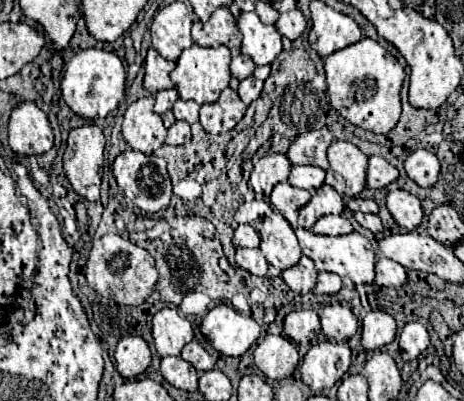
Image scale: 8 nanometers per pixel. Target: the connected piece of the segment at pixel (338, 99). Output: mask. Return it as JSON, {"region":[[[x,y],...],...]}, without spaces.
{"region":[[[363,37],[361,41],[339,49],[325,57],[327,95],[333,105],[353,125],[359,125],[373,133],[391,131],[401,115],[401,87],[405,81],[405,69],[401,63],[377,41]]]}

